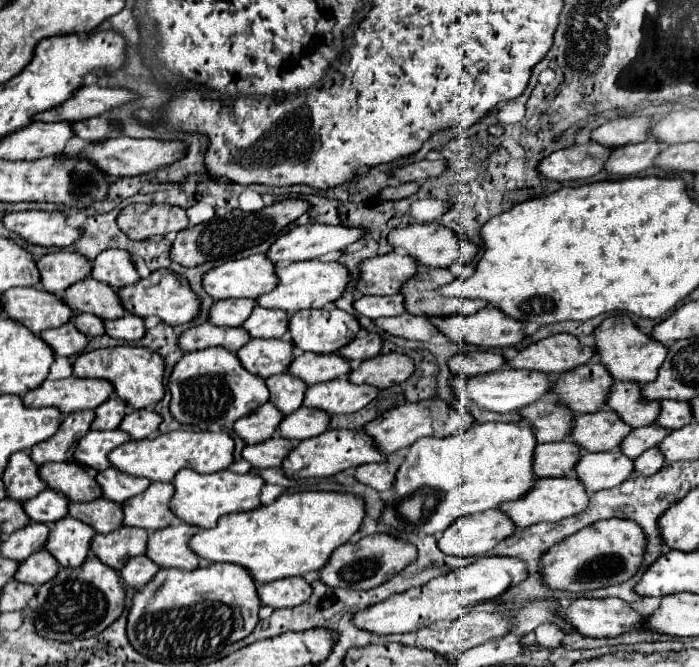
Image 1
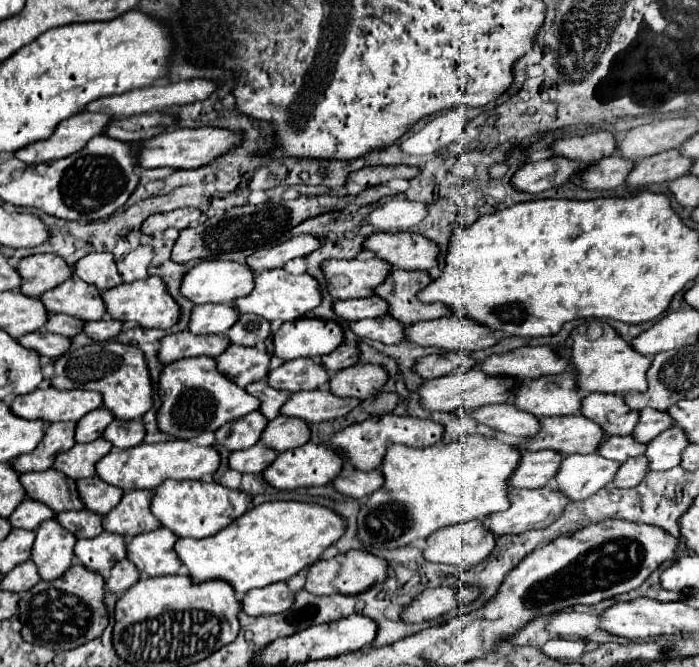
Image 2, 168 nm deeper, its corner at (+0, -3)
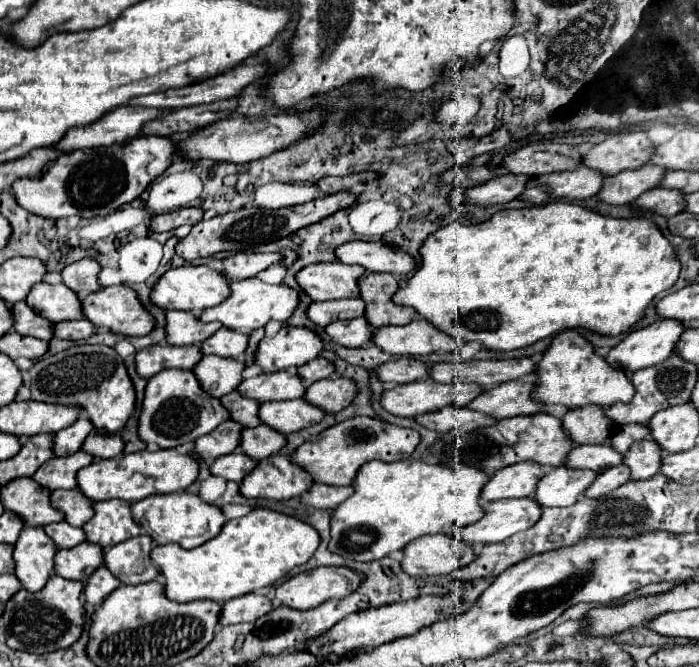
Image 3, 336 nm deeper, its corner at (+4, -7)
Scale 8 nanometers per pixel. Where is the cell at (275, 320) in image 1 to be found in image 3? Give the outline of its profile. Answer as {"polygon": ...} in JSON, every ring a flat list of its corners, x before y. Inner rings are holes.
{"polygon":[[220,328,216,334,212,334,206,342,202,342,202,354,214,354,222,358,238,358,244,354,248,346,246,334,236,334,234,330]]}

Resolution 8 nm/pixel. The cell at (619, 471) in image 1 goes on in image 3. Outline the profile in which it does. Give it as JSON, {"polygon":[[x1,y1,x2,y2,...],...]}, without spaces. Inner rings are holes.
{"polygon":[[564,466,554,468,536,484,534,500,544,508,572,506,592,484,592,478,596,478,592,470,582,472,582,470,568,470]]}

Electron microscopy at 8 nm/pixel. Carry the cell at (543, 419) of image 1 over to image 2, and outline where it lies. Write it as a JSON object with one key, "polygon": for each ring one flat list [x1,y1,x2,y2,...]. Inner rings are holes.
{"polygon":[[506,402,504,406,486,406,484,410,476,410,468,414,486,426,512,434,516,438,532,438,540,432,540,420,516,408,512,402]]}

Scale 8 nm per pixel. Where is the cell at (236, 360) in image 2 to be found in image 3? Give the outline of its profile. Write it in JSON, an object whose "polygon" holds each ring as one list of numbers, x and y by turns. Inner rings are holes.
{"polygon":[[204,356,192,368,202,390,212,398,220,398,232,392,242,380,242,370,244,364,232,358,204,358]]}

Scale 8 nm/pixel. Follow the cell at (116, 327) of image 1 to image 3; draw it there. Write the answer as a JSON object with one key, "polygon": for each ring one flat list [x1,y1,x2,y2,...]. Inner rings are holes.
{"polygon":[[78,318,70,322,52,324,52,332,54,332,54,338,60,338,60,340,82,340,82,338,90,338,96,330,92,322,88,322,86,318]]}

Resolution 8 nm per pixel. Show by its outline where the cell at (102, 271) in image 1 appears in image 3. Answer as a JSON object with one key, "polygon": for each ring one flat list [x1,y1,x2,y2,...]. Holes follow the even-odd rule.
{"polygon":[[84,258,84,260,78,260,78,262,68,264,68,266,62,270,62,282,64,282,72,292,84,296,84,294,90,294,90,292,100,290,98,272,100,272,100,264,98,264,96,260]]}

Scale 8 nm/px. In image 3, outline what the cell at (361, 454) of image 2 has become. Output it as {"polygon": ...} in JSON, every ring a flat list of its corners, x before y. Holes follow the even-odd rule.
{"polygon":[[352,416,340,424,326,428,318,436,312,436,302,446,298,446,292,454,292,462,302,470,306,470,314,478,314,482,322,482,328,486,350,486,352,478,356,476,362,464,370,460,382,460,382,462,406,460,410,458,418,442,420,442,418,432,410,428,400,428,380,418]]}

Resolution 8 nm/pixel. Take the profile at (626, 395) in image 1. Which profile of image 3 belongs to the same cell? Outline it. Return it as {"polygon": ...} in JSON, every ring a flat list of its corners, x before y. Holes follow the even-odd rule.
{"polygon":[[600,406,568,410,562,426,574,444,604,444,610,438,610,422]]}

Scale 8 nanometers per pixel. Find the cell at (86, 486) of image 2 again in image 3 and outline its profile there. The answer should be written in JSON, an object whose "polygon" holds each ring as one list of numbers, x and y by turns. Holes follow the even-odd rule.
{"polygon":[[54,490,50,492,50,502,72,526,84,526,92,516,92,502,88,502,88,498,78,490]]}

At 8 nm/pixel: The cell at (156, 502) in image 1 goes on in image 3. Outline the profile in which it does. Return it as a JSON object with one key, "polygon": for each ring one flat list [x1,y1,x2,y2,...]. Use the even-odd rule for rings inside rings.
{"polygon":[[96,502,94,516,82,526,86,534,86,542,98,544,100,548,114,546,132,536,138,536,142,530,132,522,130,504,128,502]]}

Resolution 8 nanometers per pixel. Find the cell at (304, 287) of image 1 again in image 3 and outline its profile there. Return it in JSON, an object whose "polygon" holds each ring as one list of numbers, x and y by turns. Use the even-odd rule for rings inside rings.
{"polygon":[[248,278,248,280,232,280,230,282,230,296,220,302,218,306,206,308,200,312,200,322,220,322,224,328,230,328,234,332,250,334,256,328,266,326,270,320,284,322,290,318,298,304,298,294,296,290,282,286,282,284,264,284,258,278]]}

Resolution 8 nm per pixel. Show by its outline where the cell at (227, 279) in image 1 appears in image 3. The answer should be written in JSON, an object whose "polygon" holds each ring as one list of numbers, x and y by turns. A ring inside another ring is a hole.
{"polygon":[[182,266,182,268,170,268,166,274,158,278,158,282,152,286,150,300,152,304,164,310,190,312,216,306,216,302,222,302,226,294,228,294,228,280,220,278,220,270,212,270,208,266]]}

